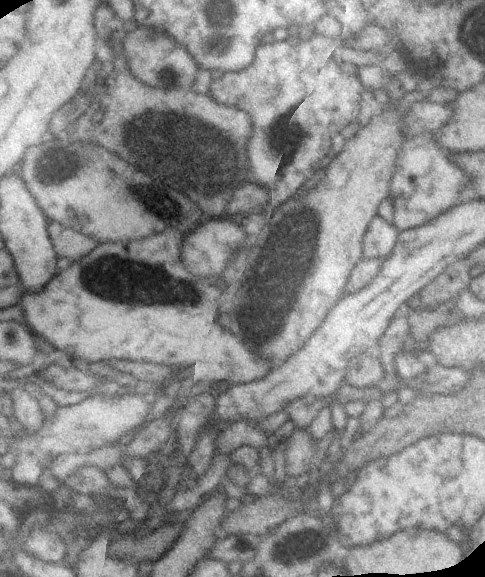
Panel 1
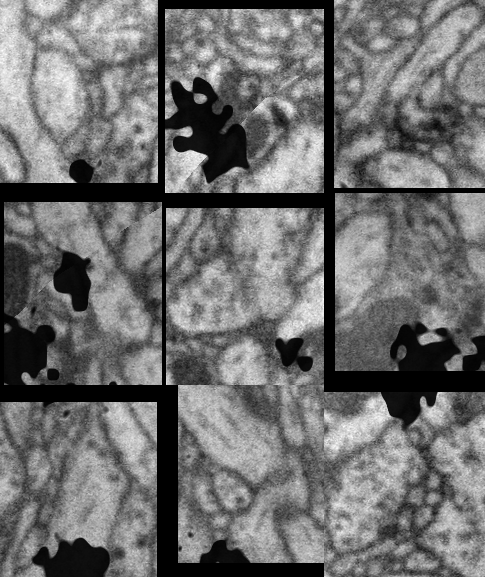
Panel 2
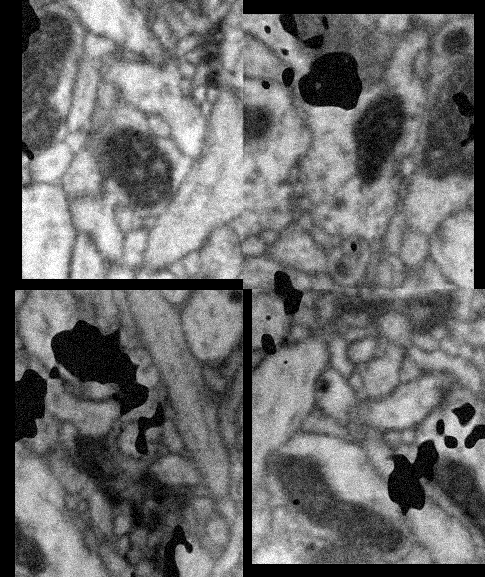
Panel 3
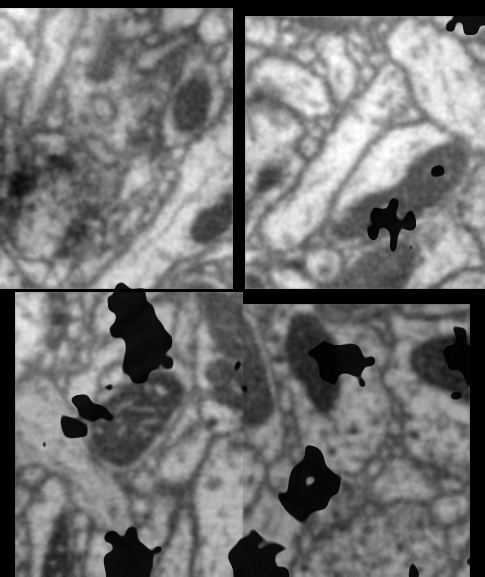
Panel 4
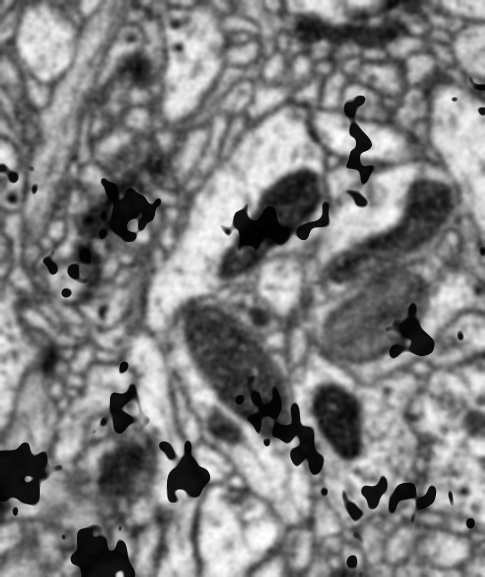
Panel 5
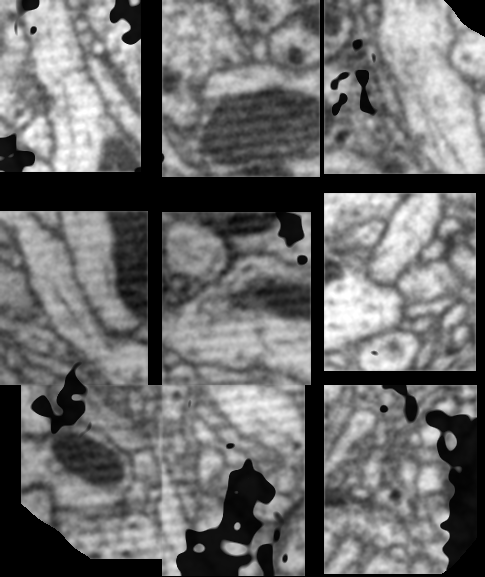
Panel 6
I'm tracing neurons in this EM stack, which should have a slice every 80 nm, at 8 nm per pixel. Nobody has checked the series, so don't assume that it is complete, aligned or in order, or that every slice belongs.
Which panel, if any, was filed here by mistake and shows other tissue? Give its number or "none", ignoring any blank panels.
none

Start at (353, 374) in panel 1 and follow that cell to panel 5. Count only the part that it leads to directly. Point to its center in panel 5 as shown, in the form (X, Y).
(108, 387)

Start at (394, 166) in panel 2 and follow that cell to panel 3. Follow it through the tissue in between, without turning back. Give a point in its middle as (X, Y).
(411, 403)

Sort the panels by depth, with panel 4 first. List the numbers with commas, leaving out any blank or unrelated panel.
4, 3, 5, 1, 6, 2

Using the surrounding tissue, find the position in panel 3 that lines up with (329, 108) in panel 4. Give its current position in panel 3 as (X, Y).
(398, 415)

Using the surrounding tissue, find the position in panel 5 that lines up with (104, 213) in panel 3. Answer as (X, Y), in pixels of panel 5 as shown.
(159, 512)

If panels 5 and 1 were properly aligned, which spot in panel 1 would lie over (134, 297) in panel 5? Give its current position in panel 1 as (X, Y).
(272, 392)

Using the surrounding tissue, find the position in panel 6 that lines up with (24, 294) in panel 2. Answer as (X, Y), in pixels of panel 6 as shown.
(94, 438)

